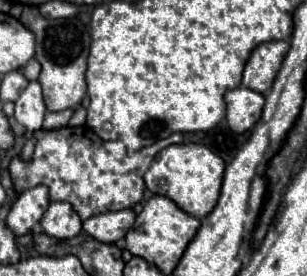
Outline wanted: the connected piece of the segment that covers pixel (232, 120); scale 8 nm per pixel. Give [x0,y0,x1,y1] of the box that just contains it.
[225,87,265,133]

